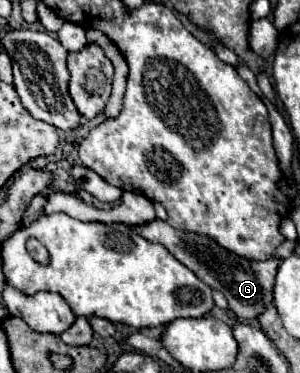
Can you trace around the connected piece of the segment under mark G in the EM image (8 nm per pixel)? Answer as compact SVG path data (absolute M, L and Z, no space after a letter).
M158 218L152 222L146 222L142 226L132 226L132 228L142 238L162 244L176 260L180 260L186 268L190 268L202 282L206 282L214 290L220 290L226 296L230 310L238 318L254 320L266 310L268 304L272 304L272 300L274 300L272 298L274 276L276 276L278 264L282 262L280 258L268 258L264 262L242 260L242 258L230 254L228 250L224 250L222 246L218 246L212 238L202 236L202 234L194 234L194 232L182 232L178 228L172 228L166 220L158 220Z

